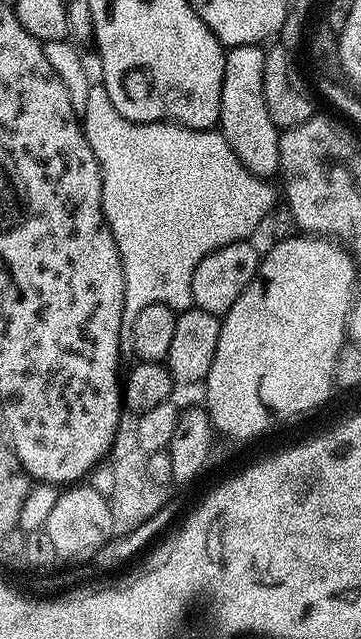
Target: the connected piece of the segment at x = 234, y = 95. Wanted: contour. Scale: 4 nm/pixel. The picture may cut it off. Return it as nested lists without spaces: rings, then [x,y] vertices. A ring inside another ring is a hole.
[[[259,44],[230,49],[225,55],[225,74],[221,86],[218,127],[229,142],[233,154],[255,176],[271,178],[279,172],[279,134],[269,110],[265,110],[263,79],[266,51]]]

